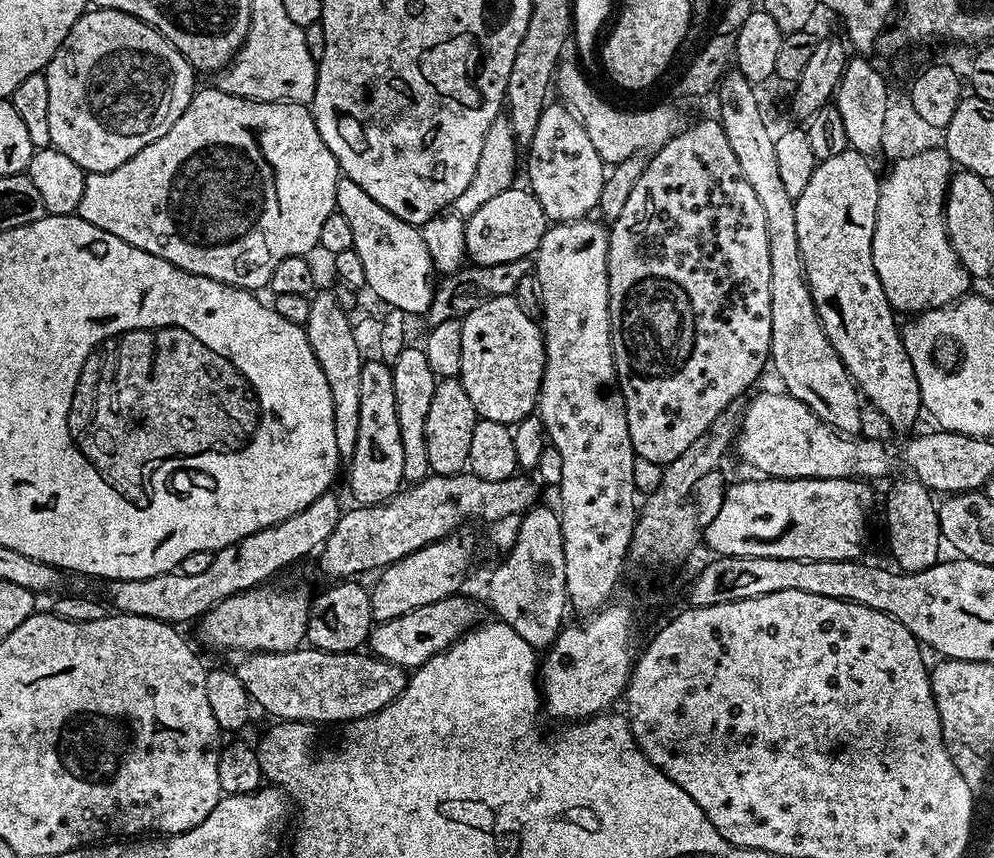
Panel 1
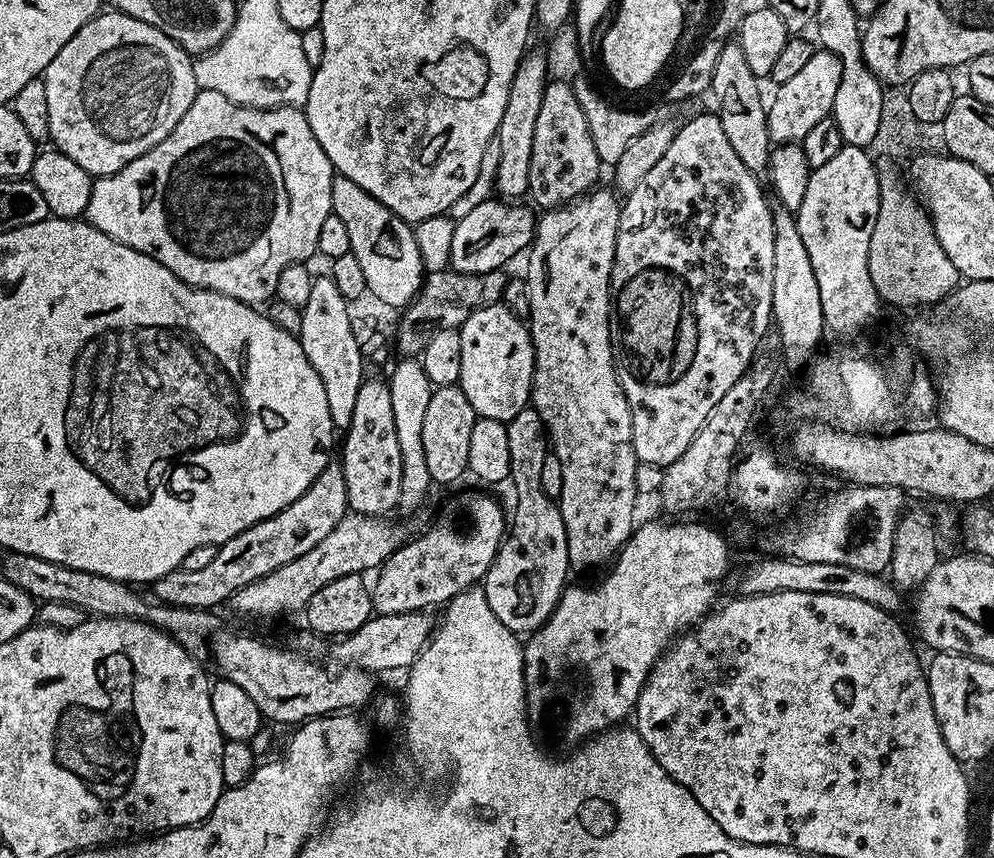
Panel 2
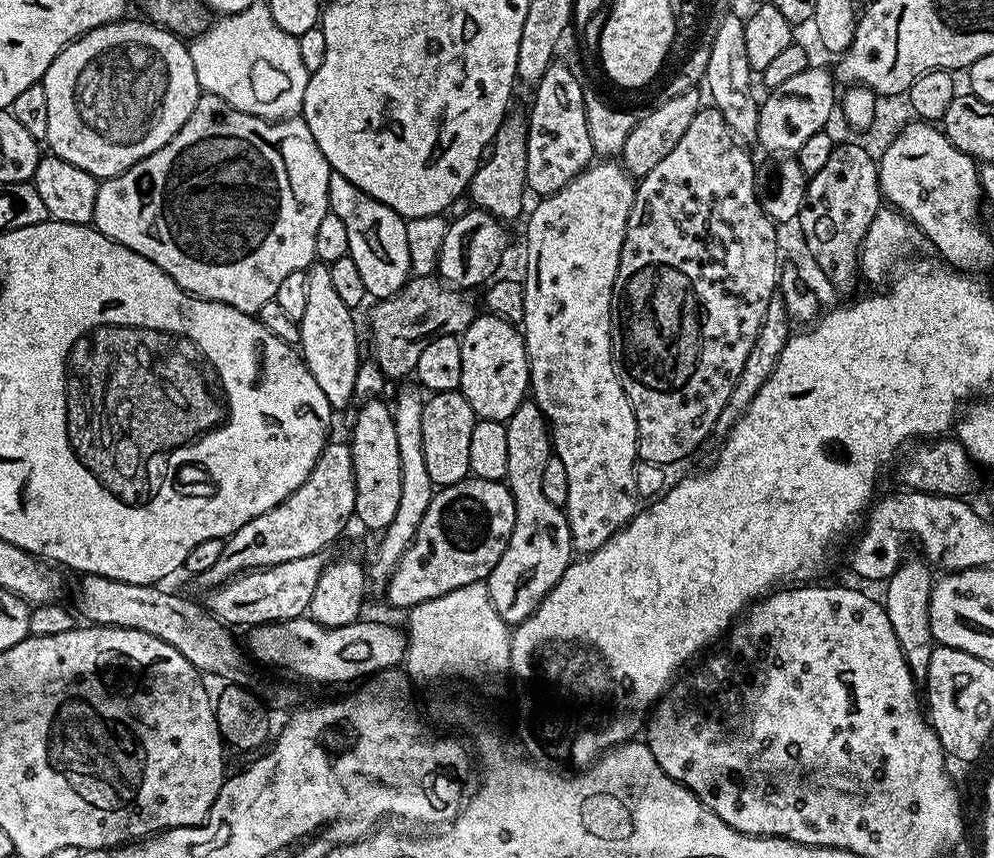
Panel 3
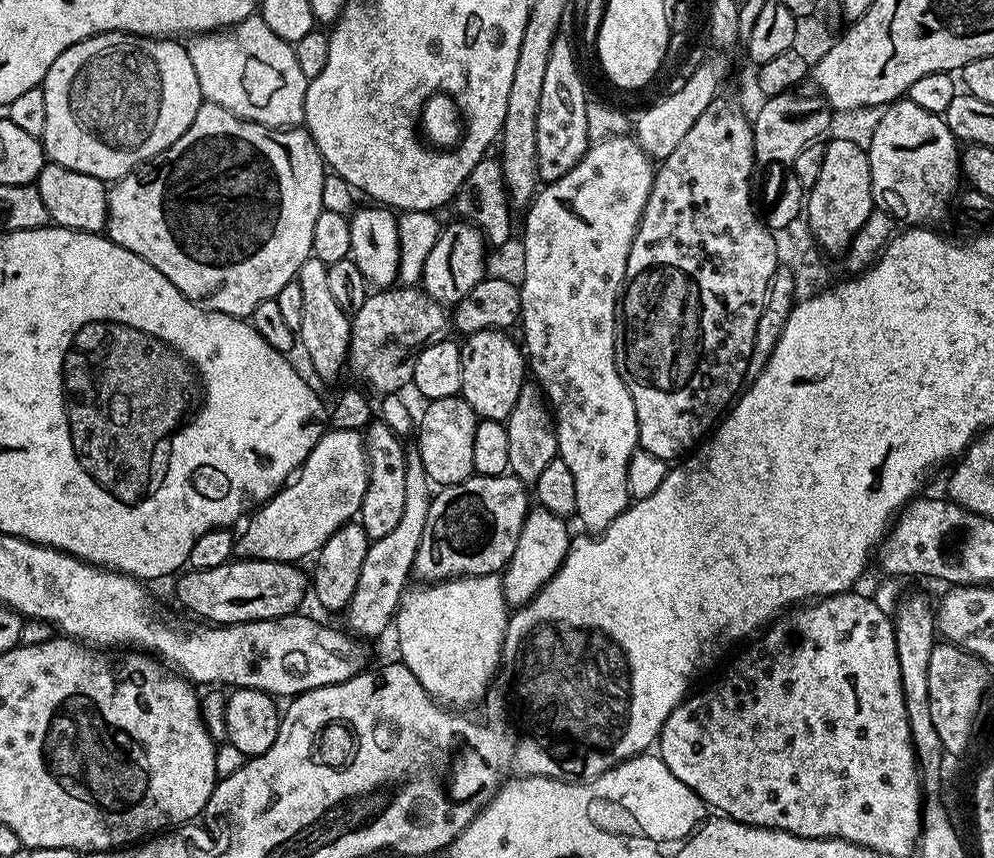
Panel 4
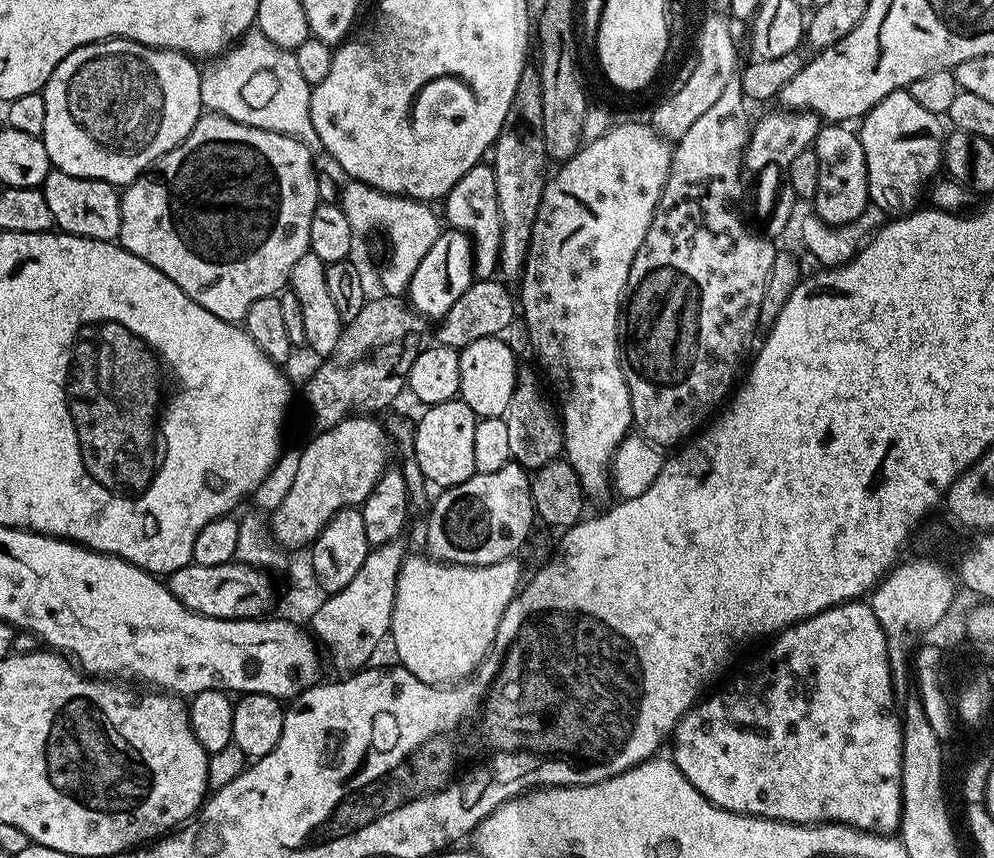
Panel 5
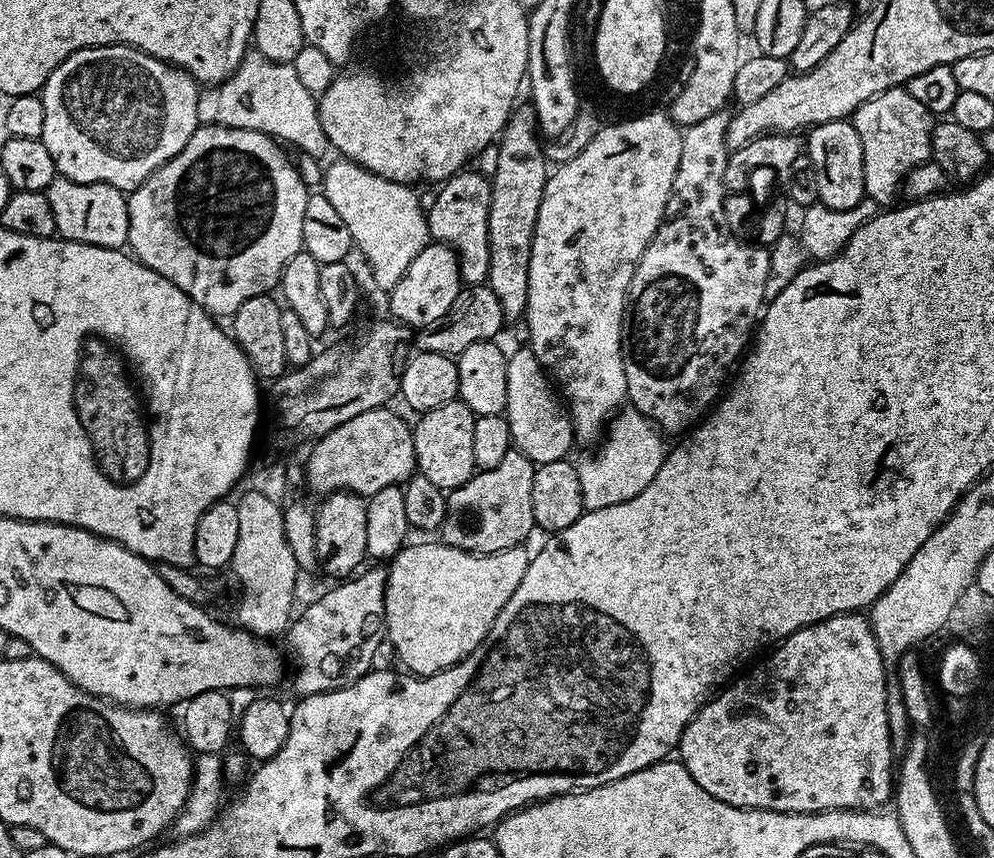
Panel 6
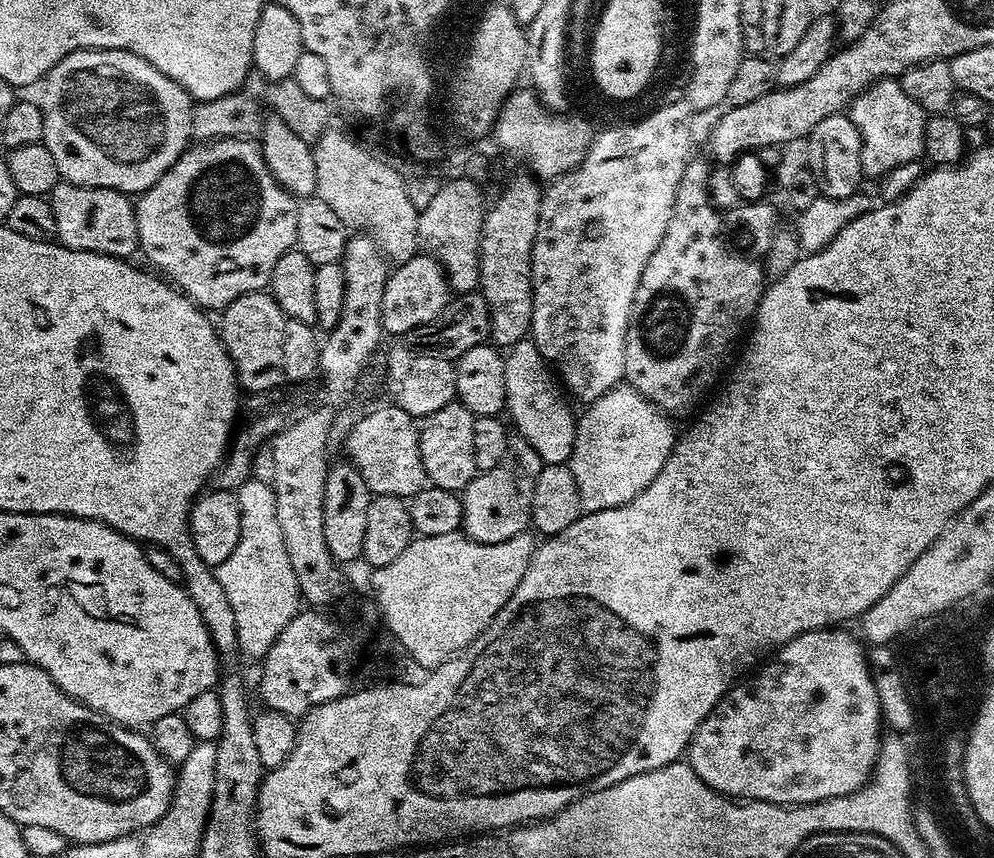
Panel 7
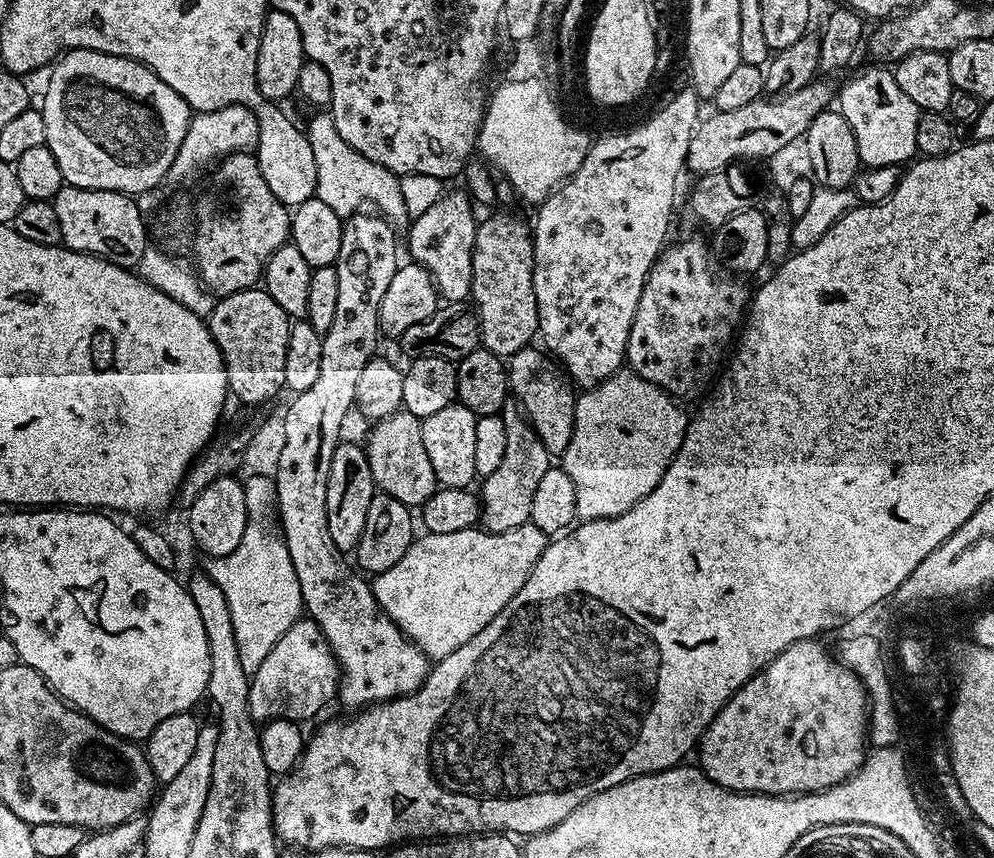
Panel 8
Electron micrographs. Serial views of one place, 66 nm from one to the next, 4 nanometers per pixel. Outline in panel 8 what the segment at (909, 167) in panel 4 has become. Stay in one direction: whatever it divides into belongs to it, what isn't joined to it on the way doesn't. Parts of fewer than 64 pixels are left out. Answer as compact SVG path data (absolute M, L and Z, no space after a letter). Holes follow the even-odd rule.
M887 67L864 68L838 88L838 110L850 122L858 142L860 163L865 169L904 166L917 155L914 137L918 128L920 108L898 86L895 75Z

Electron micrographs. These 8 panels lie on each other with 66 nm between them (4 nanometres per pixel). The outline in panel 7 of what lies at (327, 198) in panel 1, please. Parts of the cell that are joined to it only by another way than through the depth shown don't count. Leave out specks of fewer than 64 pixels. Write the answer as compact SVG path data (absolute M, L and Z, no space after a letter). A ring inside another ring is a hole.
M239 136L238 138L226 138L225 140L206 140L193 143L184 149L184 153L150 186L145 192L139 193L135 201L136 221L138 222L138 238L140 239L139 251L153 264L151 267L157 273L163 274L179 291L183 292L193 304L201 309L216 308L223 310L234 298L242 298L242 294L250 294L267 289L272 282L274 266L278 266L278 258L282 254L293 251L296 243L296 231L298 230L298 218L296 217L296 206L298 200L287 189L283 188L275 180L263 156L261 145L255 139Z

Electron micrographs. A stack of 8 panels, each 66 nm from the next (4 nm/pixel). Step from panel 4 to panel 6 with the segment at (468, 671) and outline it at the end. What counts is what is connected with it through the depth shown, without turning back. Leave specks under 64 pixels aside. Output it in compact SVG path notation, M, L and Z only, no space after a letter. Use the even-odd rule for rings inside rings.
M443 542L435 543L436 544L409 543L392 557L390 567L387 569L386 640L389 645L392 643L392 648L396 651L397 658L405 664L401 665L413 676L433 676L435 672L441 672L450 666L459 664L461 660L465 660L467 656L484 641L486 634L490 630L490 626L494 626L494 618L498 618L502 606L506 606L506 602L510 602L510 594L514 594L514 590L518 590L518 582L522 582L522 574L526 574L530 559L530 552L527 552L527 547L524 546L511 548L510 550L502 550L489 556L475 556L473 552L463 552L457 548L451 548L449 544Z

